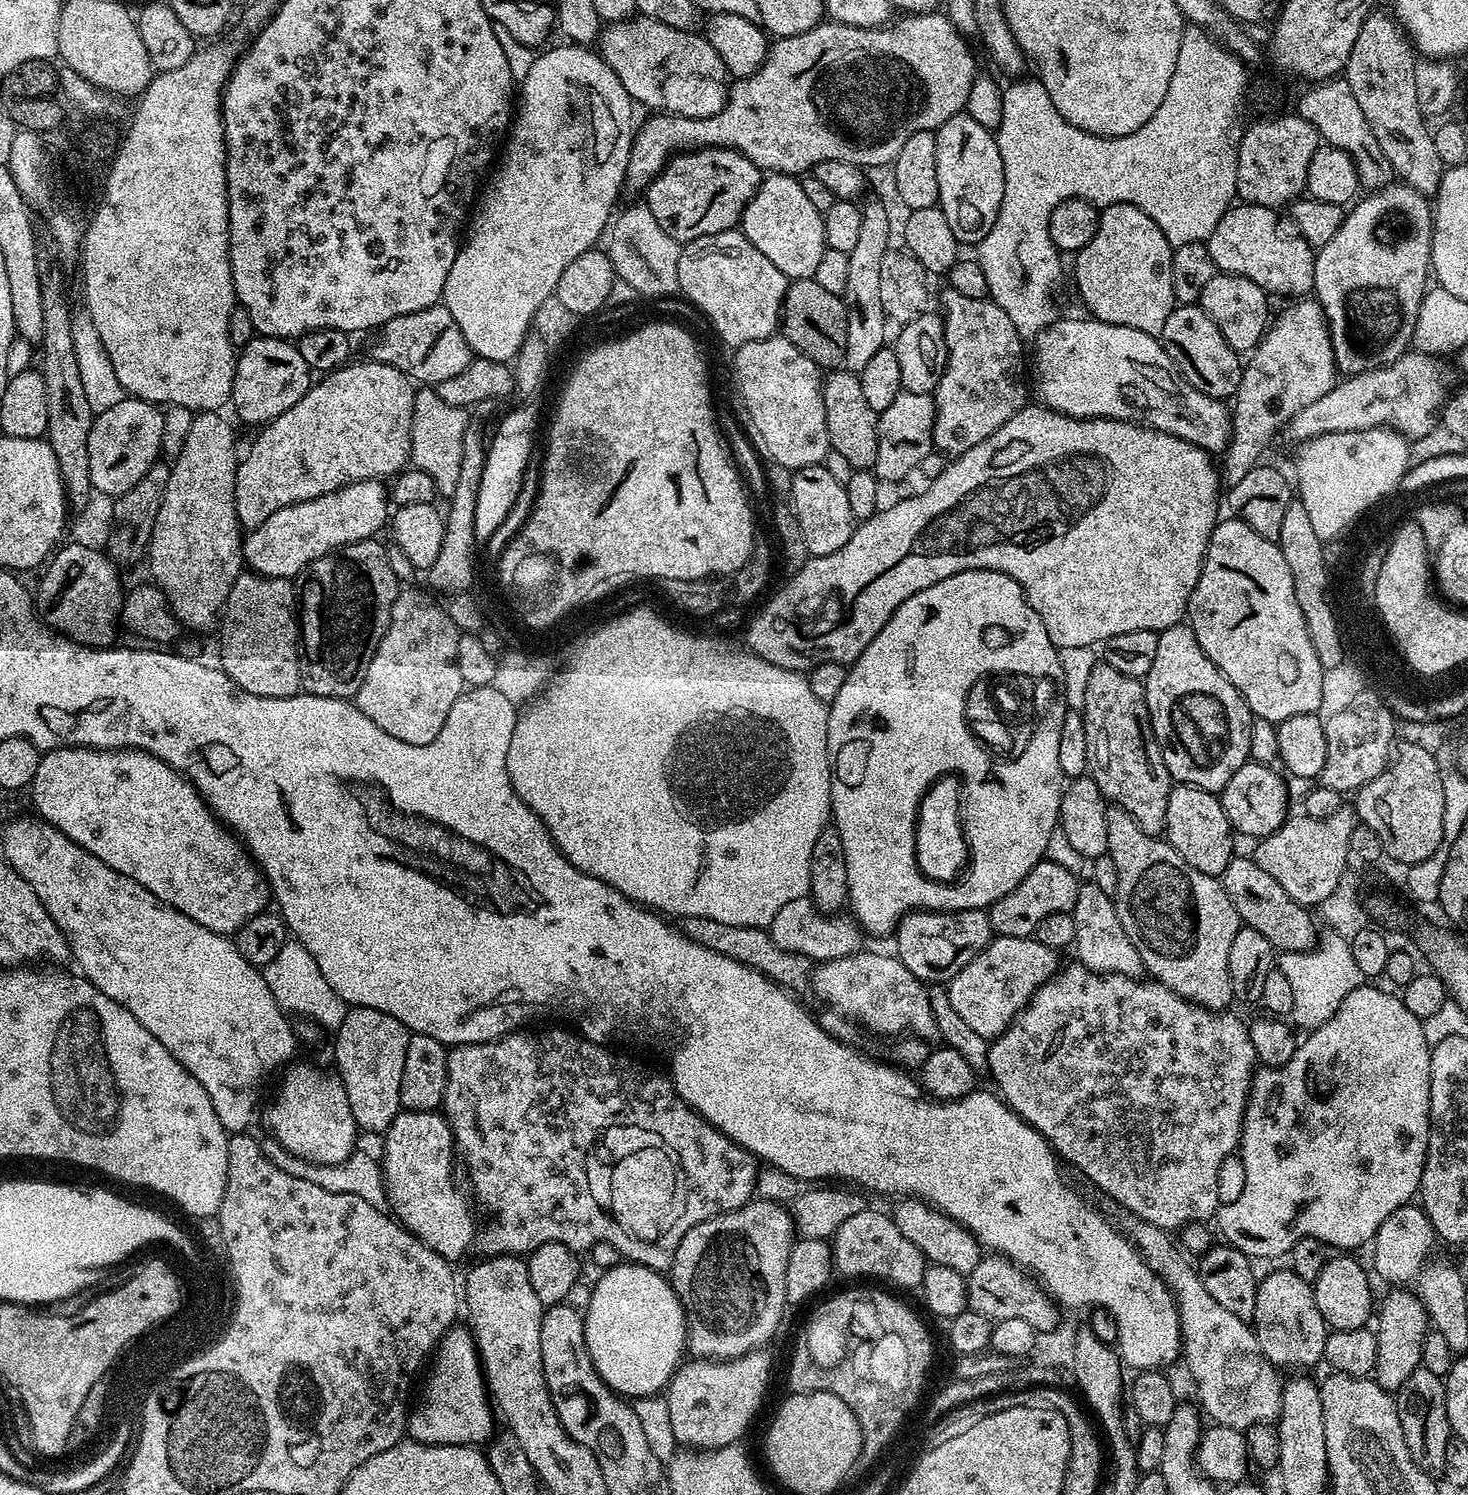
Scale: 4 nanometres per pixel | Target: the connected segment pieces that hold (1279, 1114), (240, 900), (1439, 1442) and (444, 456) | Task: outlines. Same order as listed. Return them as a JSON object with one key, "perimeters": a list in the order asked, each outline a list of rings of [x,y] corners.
{"perimeters":[[[[1361,983],[1359,988],[1350,990],[1350,994],[1346,994],[1346,1000],[1342,1002],[1342,1006],[1336,1011],[1334,1015],[1328,1019],[1326,1023],[1317,1028],[1311,1029],[1307,1033],[1308,1036],[1299,1041],[1294,1050],[1294,1054],[1290,1058],[1290,1062],[1286,1062],[1280,1068],[1269,1068],[1267,1066],[1257,1067],[1253,1078],[1252,1088],[1248,1092],[1248,1105],[1244,1111],[1244,1129],[1240,1131],[1240,1146],[1238,1149],[1238,1157],[1244,1163],[1244,1185],[1240,1188],[1240,1193],[1237,1194],[1236,1200],[1221,1203],[1215,1217],[1214,1224],[1220,1227],[1220,1232],[1225,1241],[1231,1244],[1232,1247],[1242,1250],[1249,1256],[1249,1258],[1257,1258],[1256,1256],[1282,1256],[1287,1257],[1295,1246],[1295,1243],[1299,1239],[1310,1238],[1320,1239],[1325,1246],[1336,1247],[1336,1250],[1356,1250],[1352,1248],[1360,1248],[1364,1243],[1375,1241],[1376,1232],[1379,1227],[1382,1226],[1386,1218],[1393,1214],[1394,1210],[1398,1210],[1399,1207],[1404,1205],[1411,1205],[1414,1197],[1419,1193],[1420,1183],[1422,1182],[1422,1170],[1424,1169],[1424,1163],[1426,1162],[1426,1154],[1428,1153],[1428,1139],[1430,1138],[1430,1058],[1432,1057],[1432,1050],[1426,1040],[1426,1034],[1423,1033],[1422,1022],[1414,1014],[1410,1014],[1410,1010],[1406,1010],[1403,999],[1399,995],[1396,996],[1392,992],[1383,992],[1380,988],[1371,988],[1371,983]]],[[[54,748],[45,751],[40,757],[40,765],[32,779],[31,792],[32,800],[36,803],[37,809],[35,808],[35,811],[49,824],[56,827],[59,832],[66,834],[74,842],[78,842],[78,846],[90,850],[90,854],[94,854],[94,858],[102,858],[102,862],[106,862],[106,866],[134,877],[139,884],[146,886],[146,890],[150,890],[150,894],[154,894],[171,908],[176,908],[182,914],[186,914],[194,922],[206,926],[206,930],[221,934],[235,934],[247,920],[261,915],[267,909],[264,907],[270,904],[268,882],[264,878],[264,873],[256,867],[256,862],[252,859],[247,847],[216,819],[215,812],[208,807],[208,801],[196,791],[196,787],[192,785],[187,776],[177,772],[166,762],[162,762],[148,752],[142,752],[138,748],[117,748],[115,750],[106,748]]],[[[1423,1366],[1416,1368],[1410,1378],[1395,1393],[1398,1422],[1402,1426],[1402,1438],[1410,1450],[1410,1458],[1427,1476],[1440,1478],[1446,1466],[1446,1442],[1452,1434],[1452,1427],[1446,1418],[1446,1394],[1441,1377],[1430,1374]]],[[[432,386],[421,387],[414,398],[414,418],[408,451],[410,464],[418,470],[426,470],[426,474],[434,478],[437,493],[444,498],[454,494],[455,482],[461,473],[463,436],[470,425],[468,416],[465,409],[446,402],[446,398],[439,396]]]]}

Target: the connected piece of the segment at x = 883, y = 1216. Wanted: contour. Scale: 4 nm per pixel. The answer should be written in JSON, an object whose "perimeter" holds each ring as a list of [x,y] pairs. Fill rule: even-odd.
{"perimeter":[[[867,1207],[839,1226],[831,1237],[832,1262],[837,1273],[844,1276],[877,1276],[893,1280],[904,1288],[919,1289],[924,1282],[926,1261],[924,1255],[898,1230],[895,1219],[884,1212],[873,1212]]]}

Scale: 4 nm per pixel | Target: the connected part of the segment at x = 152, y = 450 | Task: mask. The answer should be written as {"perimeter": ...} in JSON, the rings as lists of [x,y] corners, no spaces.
{"perimeter":[[[125,398],[110,410],[93,415],[88,435],[90,482],[99,495],[115,498],[138,486],[142,474],[161,459],[163,421],[164,413],[157,405],[135,398]]]}

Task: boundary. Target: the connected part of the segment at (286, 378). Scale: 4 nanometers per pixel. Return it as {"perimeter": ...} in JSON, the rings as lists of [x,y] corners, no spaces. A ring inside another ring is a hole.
{"perimeter":[[[253,335],[252,341],[239,349],[236,356],[230,408],[236,411],[238,419],[263,426],[302,399],[313,380],[306,358],[302,358],[295,343],[278,336]]]}

